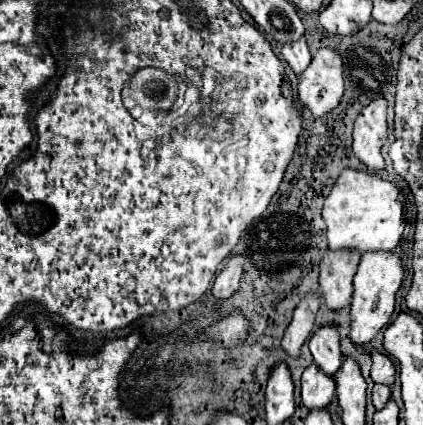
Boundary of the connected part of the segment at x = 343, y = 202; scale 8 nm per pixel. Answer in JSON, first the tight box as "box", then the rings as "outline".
{"box":[322,167,404,251],"outline":[[[346,167],[324,201],[322,219],[326,223],[326,235],[332,249],[356,247],[360,251],[392,251],[404,231],[404,195],[396,183],[382,179],[378,173]]]}

